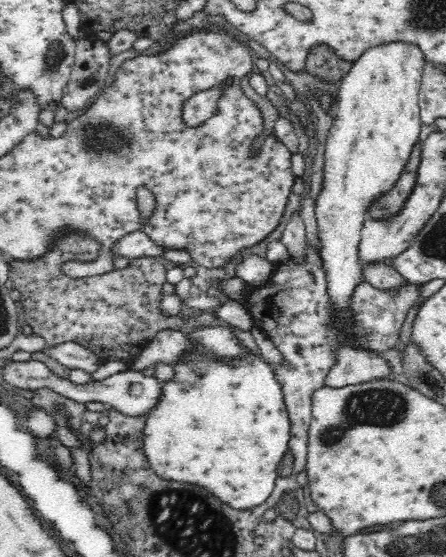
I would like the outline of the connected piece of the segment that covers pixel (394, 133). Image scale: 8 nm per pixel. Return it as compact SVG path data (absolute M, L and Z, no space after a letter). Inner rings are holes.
M397 39L395 42L378 43L369 47L352 62L350 69L341 78L335 108L336 118L333 118L326 141L322 188L314 204L321 258L323 268L328 272L331 306L335 308L337 320L349 322L347 318L352 290L364 280L358 252L366 208L377 196L393 188L393 183L397 182L399 173L411 156L413 146L423 138L418 96L425 64L427 59L419 45Z

